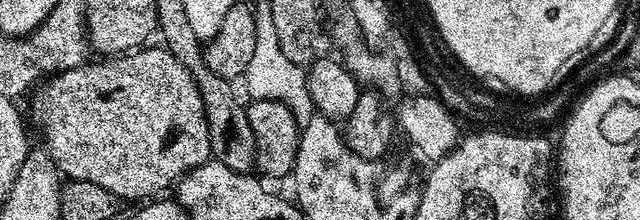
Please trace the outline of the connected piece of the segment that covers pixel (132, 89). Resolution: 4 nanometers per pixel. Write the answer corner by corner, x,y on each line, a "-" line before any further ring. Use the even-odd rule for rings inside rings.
145,45
131,53
121,53
115,57
108,57
105,58
103,61
104,63
84,63
81,67
72,67
69,71
64,71
64,69
57,70
56,74
51,76
47,81
41,82
39,86
35,88
31,92
30,98
32,98
32,119
36,122
36,127
38,130
44,134
44,143
42,143
43,150
47,151
49,157
53,161
56,162
56,167
60,171
61,176
67,177
68,179
77,179
78,181
90,181
94,185
102,185
102,189
106,189
110,193
114,193
116,195
117,200
124,201
124,199
140,199
136,201
144,201
147,200
149,197
156,197
159,191
164,191
173,186
182,176
184,176
188,170
192,167
197,167
198,165
202,165
203,163
208,162
210,156
212,155
212,142
210,141
210,133
208,132
207,127
207,117
206,113
203,109
203,101
202,95
198,91
198,85
194,83
193,77
190,77
190,73
186,71
175,60
175,58
171,55
171,53
167,50
167,48
163,45
157,45
157,47
152,47
153,45

